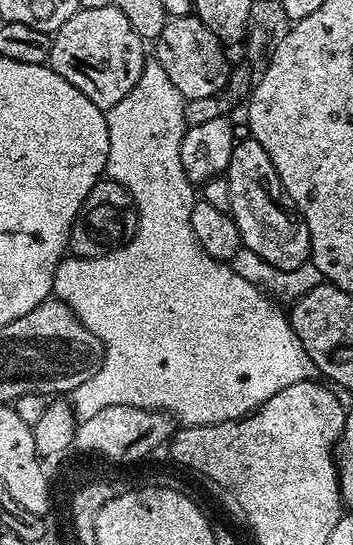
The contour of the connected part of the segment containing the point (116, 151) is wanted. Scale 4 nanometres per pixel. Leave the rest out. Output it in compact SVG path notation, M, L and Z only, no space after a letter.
M154 59L144 62L142 75L138 75L138 83L126 96L114 107L106 111L108 130L110 131L110 155L108 156L107 176L118 182L134 199L136 204L136 233L126 244L110 253L104 253L101 257L74 257L65 256L56 267L56 274L52 280L52 292L55 300L68 305L75 317L104 344L104 357L100 360L98 371L90 375L86 383L82 383L70 394L70 404L73 413L80 421L90 419L90 415L98 415L98 411L106 407L118 407L129 405L130 407L142 407L154 409L171 415L181 426L185 425L213 425L214 423L226 423L236 421L239 417L245 417L247 413L257 409L266 399L274 399L278 391L290 387L294 383L317 380L318 374L314 359L306 355L306 347L294 335L292 325L288 322L285 310L267 293L263 293L254 283L246 283L238 271L234 271L227 261L215 261L194 239L194 227L190 227L190 211L194 211L194 203L198 200L197 190L192 181L186 179L186 171L182 171L182 139L184 138L184 96L170 83L170 75L166 75L166 67L159 65Z

